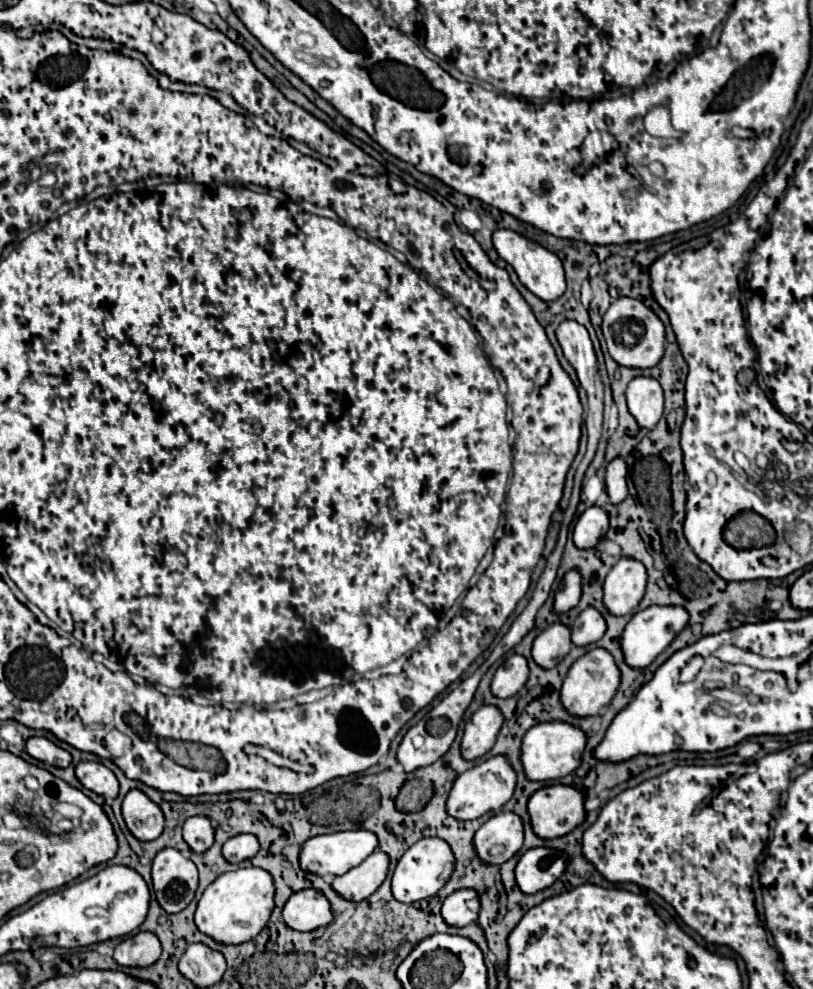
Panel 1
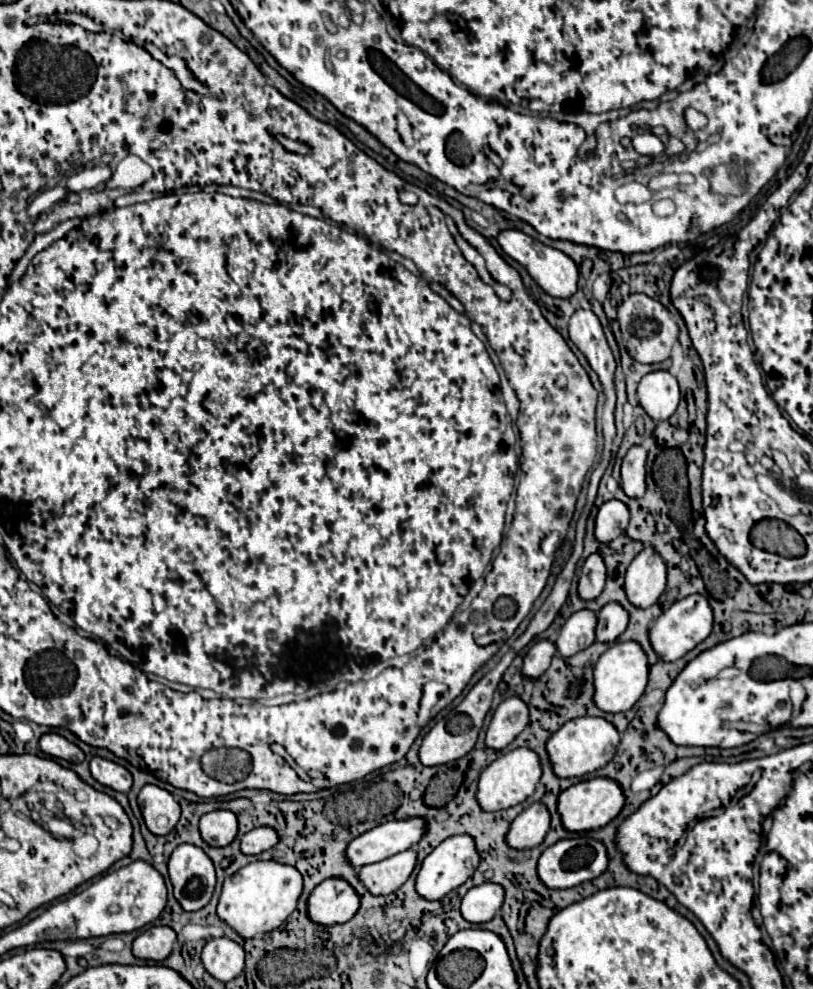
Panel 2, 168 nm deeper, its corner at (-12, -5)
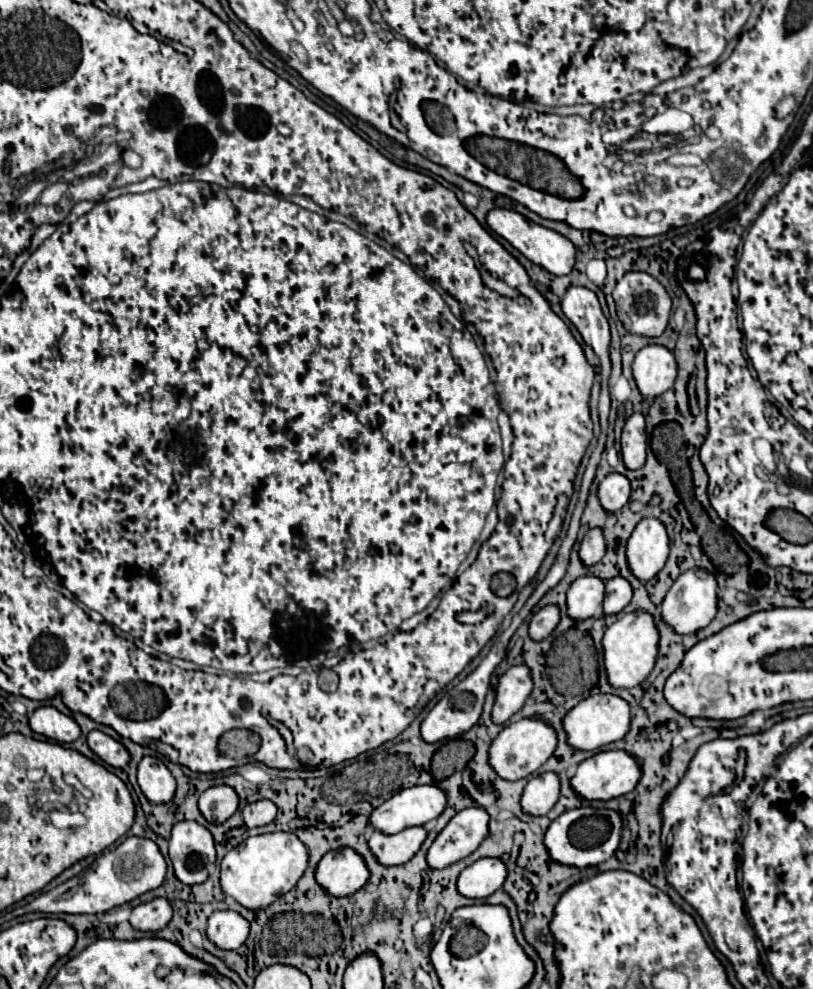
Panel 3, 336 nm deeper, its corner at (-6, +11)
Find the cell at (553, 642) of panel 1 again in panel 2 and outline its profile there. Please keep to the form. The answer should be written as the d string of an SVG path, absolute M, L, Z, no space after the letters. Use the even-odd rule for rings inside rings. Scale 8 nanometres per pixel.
M578 610L574 612L566 624L562 626L562 632L556 640L556 646L558 646L558 652L562 656L574 656L576 652L588 648L594 640L596 640L596 622L598 622L598 616L594 610Z

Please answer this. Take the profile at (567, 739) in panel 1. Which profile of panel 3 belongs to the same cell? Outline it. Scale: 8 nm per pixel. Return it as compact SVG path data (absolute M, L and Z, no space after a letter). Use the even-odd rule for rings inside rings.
M596 694L576 704L562 718L562 724L566 732L566 742L572 750L598 750L600 746L622 740L626 736L626 732L630 730L630 708L616 694Z

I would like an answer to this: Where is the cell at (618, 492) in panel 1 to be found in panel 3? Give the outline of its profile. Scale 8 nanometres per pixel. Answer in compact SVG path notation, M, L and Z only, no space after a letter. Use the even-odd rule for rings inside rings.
M634 412L622 430L622 460L624 466L628 470L638 470L642 468L644 460L646 460L646 424L644 424L644 416L642 412Z

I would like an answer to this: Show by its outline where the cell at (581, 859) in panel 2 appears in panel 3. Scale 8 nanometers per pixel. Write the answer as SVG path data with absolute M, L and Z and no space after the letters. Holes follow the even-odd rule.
M584 806L584 808L576 808L560 814L548 826L544 834L544 844L546 844L546 850L550 852L550 858L558 860L558 864L588 868L608 860L616 852L620 844L620 836L622 836L622 820L616 810L606 810L606 808L598 810L592 806Z

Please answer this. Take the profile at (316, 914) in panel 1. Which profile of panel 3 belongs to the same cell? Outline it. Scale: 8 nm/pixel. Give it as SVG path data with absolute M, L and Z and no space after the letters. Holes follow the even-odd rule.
M340 848L334 852L328 852L316 868L316 880L324 892L330 892L330 896L352 896L358 892L370 872L362 860L360 854L356 854L350 848Z

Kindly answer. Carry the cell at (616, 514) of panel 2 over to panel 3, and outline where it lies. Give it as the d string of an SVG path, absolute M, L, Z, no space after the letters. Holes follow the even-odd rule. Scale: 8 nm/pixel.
M608 474L598 486L598 500L606 512L620 510L630 498L630 482L622 474Z

